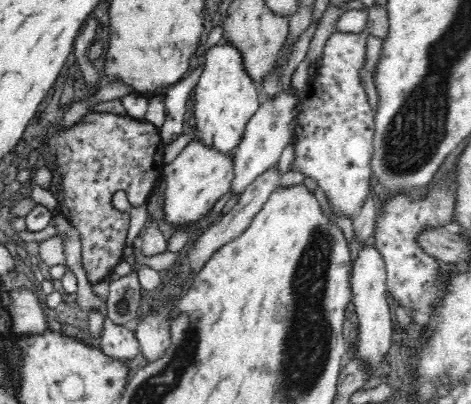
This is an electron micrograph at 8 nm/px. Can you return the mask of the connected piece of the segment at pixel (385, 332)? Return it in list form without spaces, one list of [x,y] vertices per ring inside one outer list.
[[[364,246],[357,253],[356,261],[353,261],[351,274],[352,303],[358,325],[353,332],[351,356],[358,360],[362,370],[366,372],[366,383],[372,378],[372,373],[378,369],[382,357],[390,349],[390,339],[392,339],[392,313],[388,304],[387,273],[386,264],[382,259],[382,254],[374,247]]]

